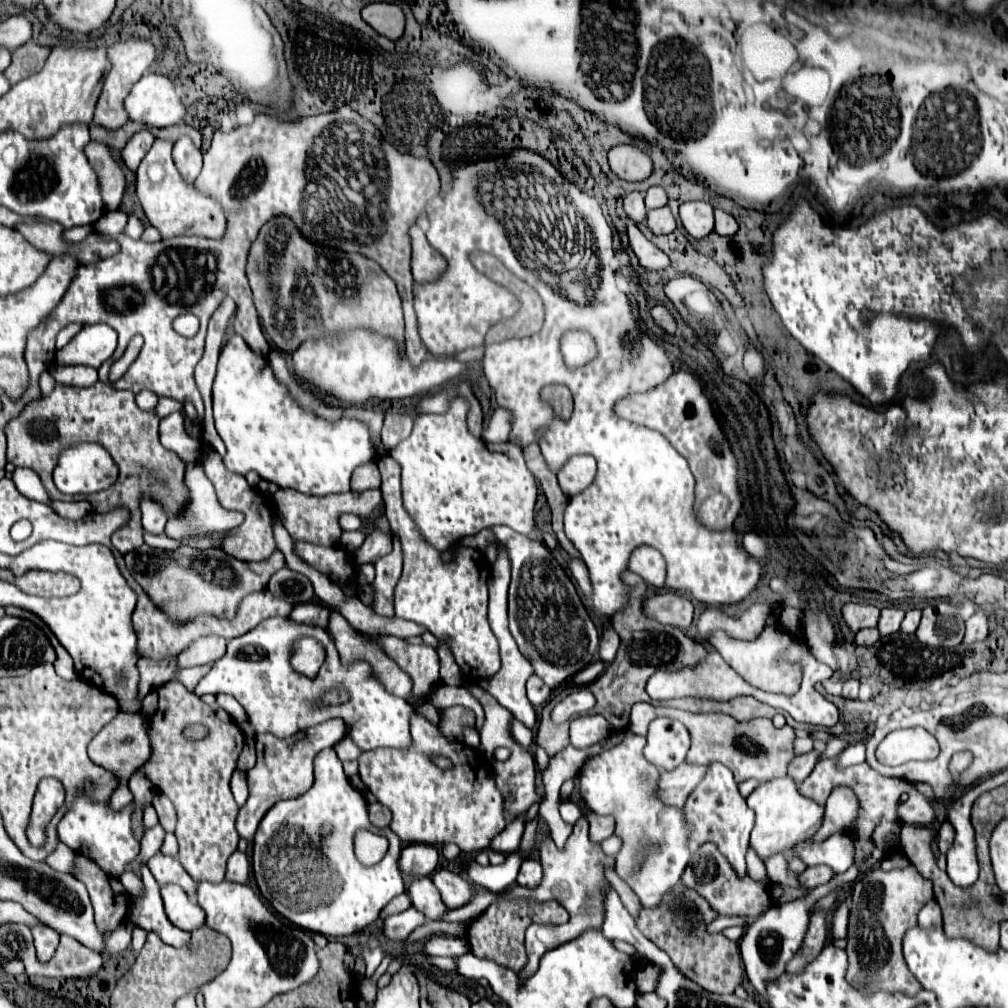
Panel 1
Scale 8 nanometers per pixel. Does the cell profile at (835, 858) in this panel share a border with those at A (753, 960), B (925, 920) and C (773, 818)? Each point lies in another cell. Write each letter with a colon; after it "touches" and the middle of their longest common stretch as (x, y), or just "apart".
A: touches (844, 871)
B: apart
C: touches (801, 841)

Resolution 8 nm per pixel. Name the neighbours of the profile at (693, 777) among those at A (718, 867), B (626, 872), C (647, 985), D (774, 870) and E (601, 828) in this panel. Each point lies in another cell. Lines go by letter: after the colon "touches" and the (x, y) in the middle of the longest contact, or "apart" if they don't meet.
A: apart
B: touches (659, 799)
C: apart
D: apart
E: apart

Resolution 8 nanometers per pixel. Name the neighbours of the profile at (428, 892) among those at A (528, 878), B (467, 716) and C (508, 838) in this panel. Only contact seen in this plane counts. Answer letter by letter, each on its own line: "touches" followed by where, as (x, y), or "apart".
A: apart
B: apart
C: apart

